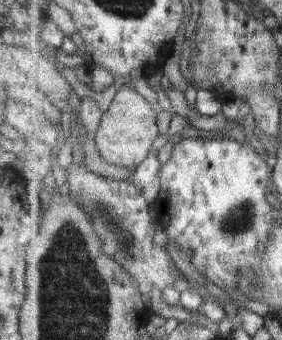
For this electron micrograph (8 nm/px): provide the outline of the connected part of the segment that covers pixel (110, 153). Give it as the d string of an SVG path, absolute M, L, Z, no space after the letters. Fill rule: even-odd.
M121 82L121 89L113 106L106 111L104 121L95 140L103 156L113 165L139 166L151 156L154 148L164 140L159 128L159 107L154 106L128 83Z

